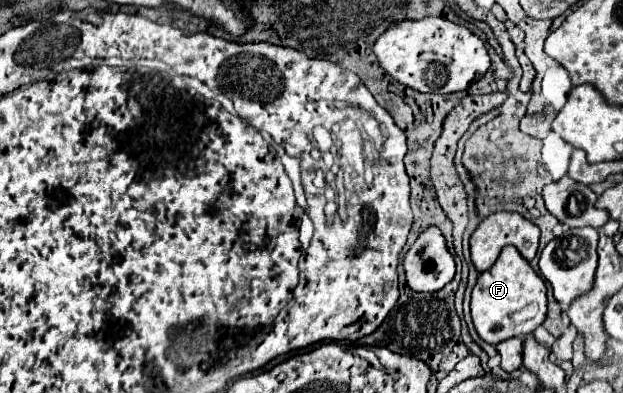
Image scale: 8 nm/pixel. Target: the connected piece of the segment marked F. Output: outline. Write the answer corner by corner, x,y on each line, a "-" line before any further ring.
504,247
496,263
478,275
478,283
472,289
470,309
474,327
486,343
498,345
512,337
524,337
546,319
546,285
516,247

